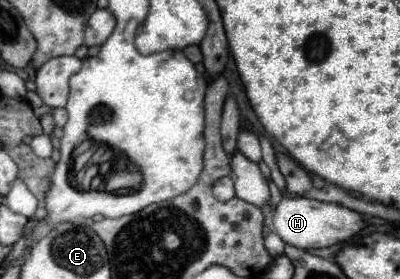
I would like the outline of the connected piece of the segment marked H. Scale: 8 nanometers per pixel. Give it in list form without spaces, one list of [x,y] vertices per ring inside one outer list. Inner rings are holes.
[[[285,195],[275,207],[269,225],[265,225],[265,233],[277,233],[283,239],[283,243],[299,249],[319,249],[319,247],[331,247],[335,243],[341,243],[353,237],[355,233],[359,233],[363,227],[365,227],[363,215],[357,211],[351,211],[335,203],[323,203],[299,195],[295,197]]]

